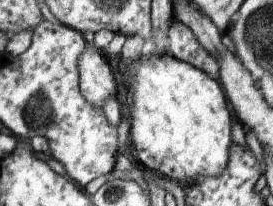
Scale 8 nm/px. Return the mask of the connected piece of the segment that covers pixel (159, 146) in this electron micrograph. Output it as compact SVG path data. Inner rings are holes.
M167 51L141 57L126 66L123 79L128 89L127 103L130 134L137 161L142 169L153 170L181 186L191 185L197 177L220 176L226 169L231 151L231 113L223 89L207 72L178 60Z

